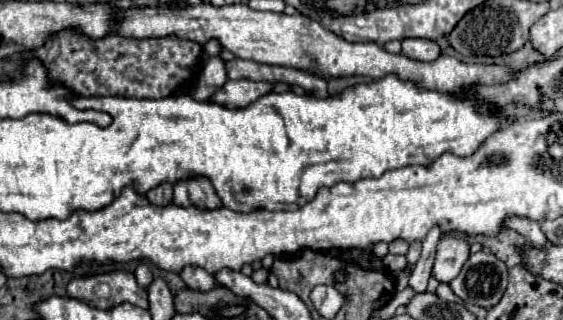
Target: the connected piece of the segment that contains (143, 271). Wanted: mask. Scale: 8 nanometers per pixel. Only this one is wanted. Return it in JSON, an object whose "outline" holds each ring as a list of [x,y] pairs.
{"outline":[[[140,261],[140,263],[136,265],[134,275],[136,275],[138,285],[142,285],[142,287],[148,287],[148,285],[150,285],[150,281],[152,281],[152,273],[150,273],[150,267],[148,267],[148,263],[146,263],[146,261]]]}

